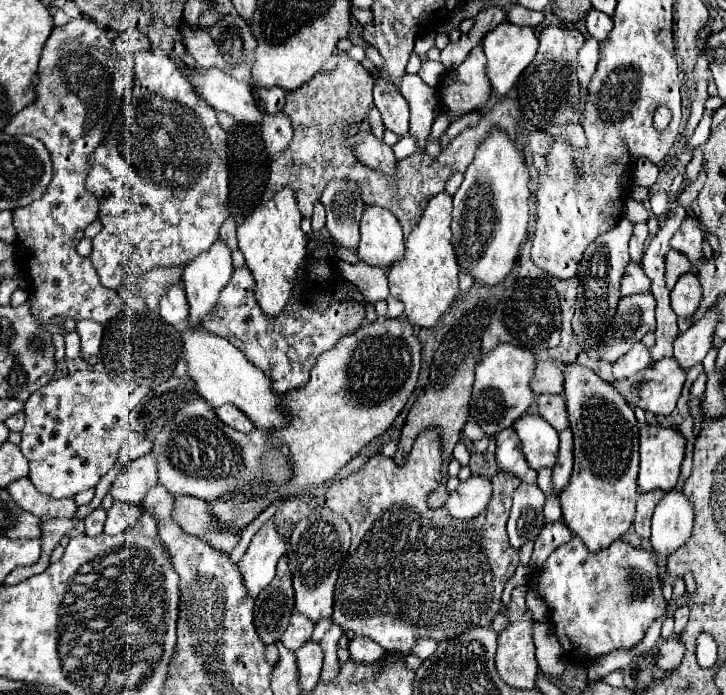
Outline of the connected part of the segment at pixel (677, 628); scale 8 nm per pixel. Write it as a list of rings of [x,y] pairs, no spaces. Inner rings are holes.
[[[682,606],[682,608],[678,608],[678,610],[674,612],[674,636],[678,636],[678,634],[684,630],[686,620],[688,620],[688,608],[684,610],[684,606]]]

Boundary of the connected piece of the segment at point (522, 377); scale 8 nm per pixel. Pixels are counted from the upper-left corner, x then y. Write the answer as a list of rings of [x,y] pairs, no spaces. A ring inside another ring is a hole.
[[[500,344],[490,350],[476,366],[472,398],[470,398],[470,420],[474,420],[486,436],[496,436],[500,430],[510,428],[516,418],[522,418],[526,408],[532,404],[532,390],[528,386],[534,374],[534,354],[512,346]]]

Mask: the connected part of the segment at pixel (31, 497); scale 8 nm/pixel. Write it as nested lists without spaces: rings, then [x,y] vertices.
[[[20,478],[12,482],[8,488],[8,494],[12,494],[12,500],[24,510],[34,514],[36,518],[70,518],[76,512],[76,504],[72,498],[50,498],[48,494],[38,492],[28,478]]]

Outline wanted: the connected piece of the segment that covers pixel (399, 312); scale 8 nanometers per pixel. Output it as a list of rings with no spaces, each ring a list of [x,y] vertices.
[[[389,296],[386,301],[388,303],[388,309],[385,318],[401,318],[403,316],[404,311],[404,306],[402,302],[400,302],[397,298],[394,298],[394,296]]]

